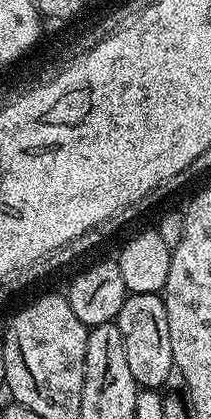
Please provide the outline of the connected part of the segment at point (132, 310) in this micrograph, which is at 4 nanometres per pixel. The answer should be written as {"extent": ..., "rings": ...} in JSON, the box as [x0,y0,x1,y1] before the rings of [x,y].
{"extent":[116,293,176,390],"rings":[[[127,293],[124,304],[120,308],[118,317],[116,319],[118,327],[120,328],[120,336],[124,336],[124,352],[128,356],[128,369],[132,371],[132,376],[138,381],[139,387],[147,390],[158,390],[170,378],[170,373],[175,373],[176,367],[174,364],[174,357],[172,356],[172,336],[168,336],[168,308],[166,307],[166,299],[162,294],[132,294]]]}

